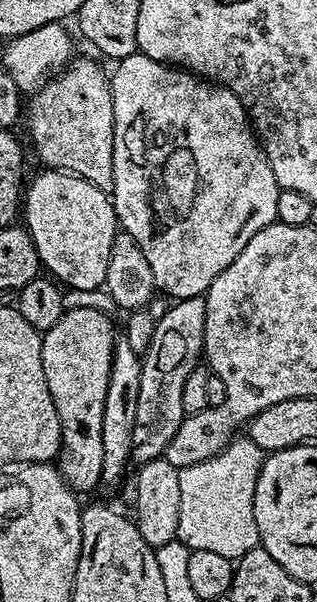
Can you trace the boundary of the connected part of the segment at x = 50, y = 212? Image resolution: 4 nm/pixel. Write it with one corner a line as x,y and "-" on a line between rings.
42,169
25,188
24,215
25,211
24,226
36,245
39,264
47,267
59,284
78,291
99,290
105,284
108,253
112,253
112,241
120,230
107,192
66,171

